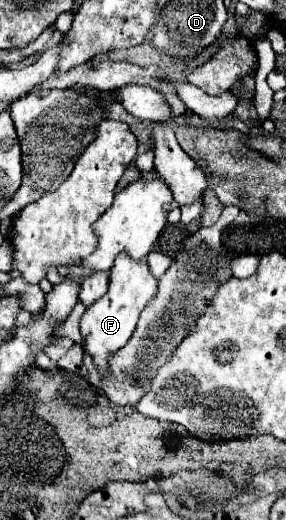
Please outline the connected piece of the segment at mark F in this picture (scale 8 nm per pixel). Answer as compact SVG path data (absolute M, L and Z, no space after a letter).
M119 253L115 265L111 269L111 281L107 293L97 299L91 307L87 307L85 315L81 317L81 335L83 335L83 349L93 355L95 365L103 373L107 369L107 359L117 349L121 349L129 337L133 335L141 311L149 305L149 301L157 295L157 279L153 277L147 261L133 261L127 253Z

